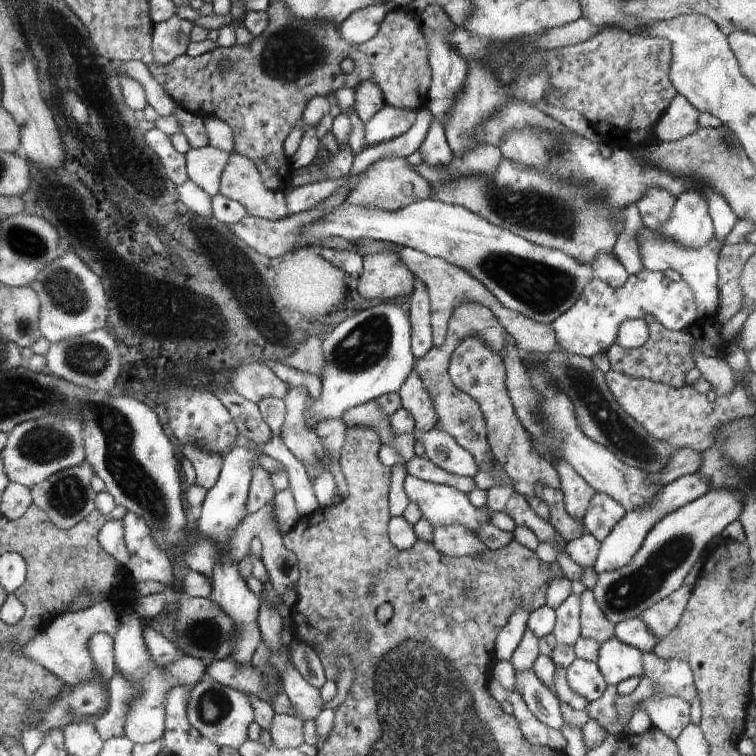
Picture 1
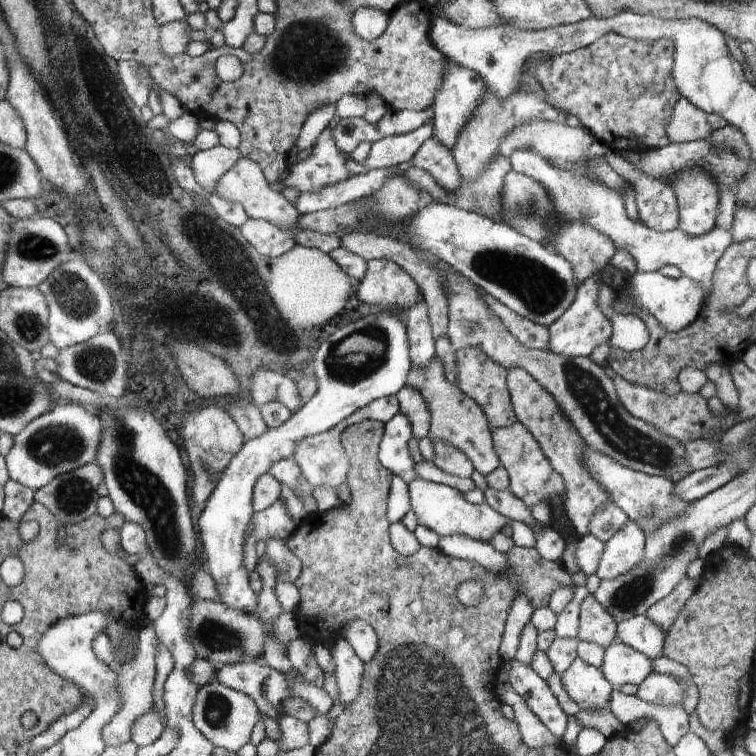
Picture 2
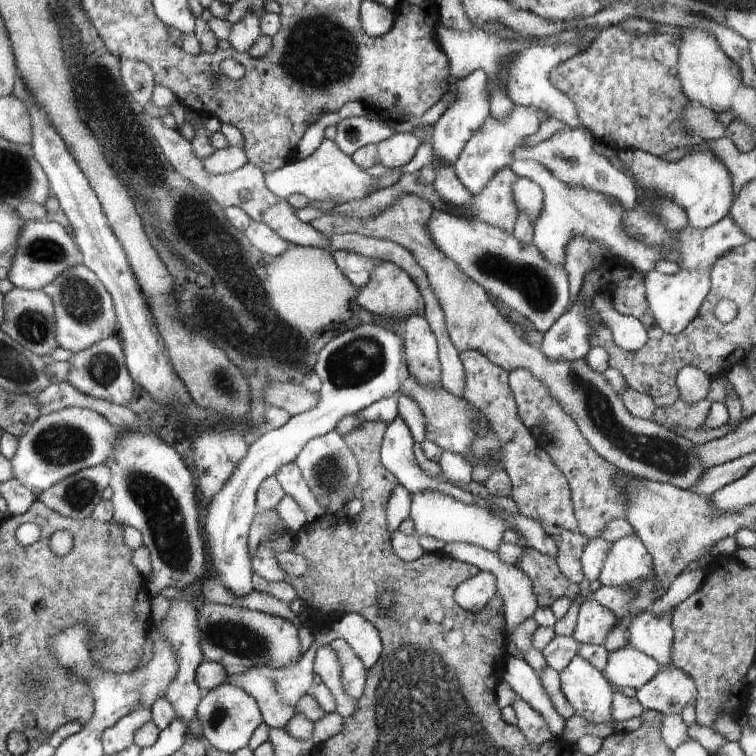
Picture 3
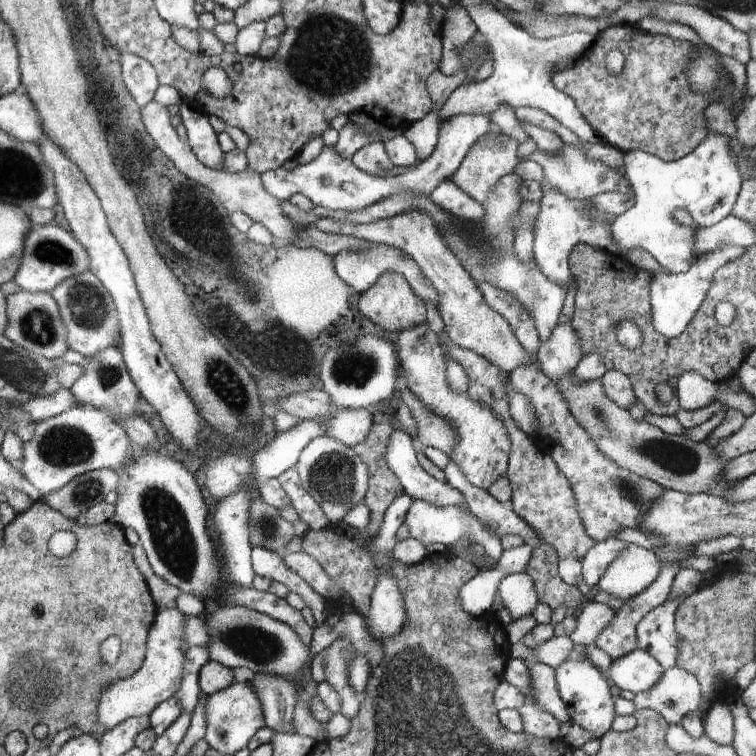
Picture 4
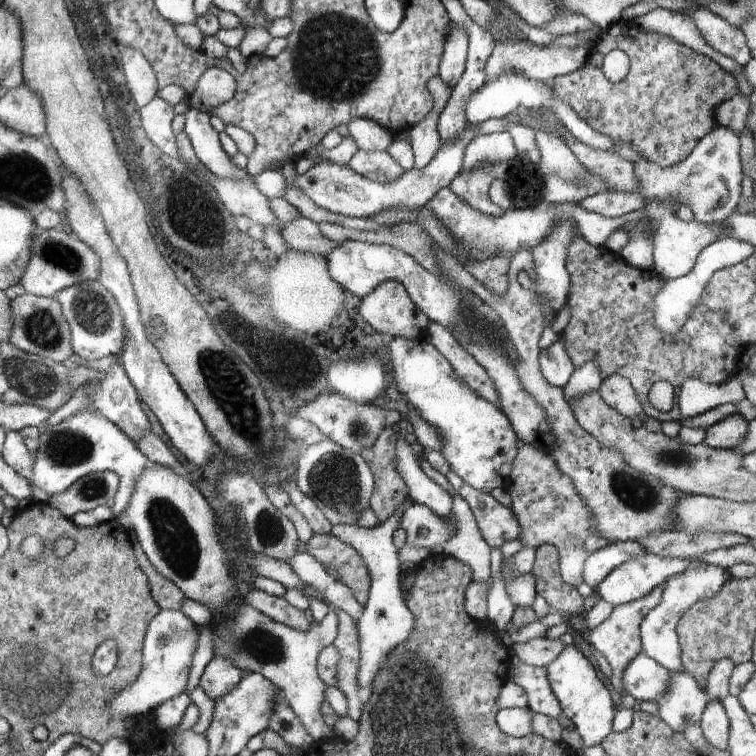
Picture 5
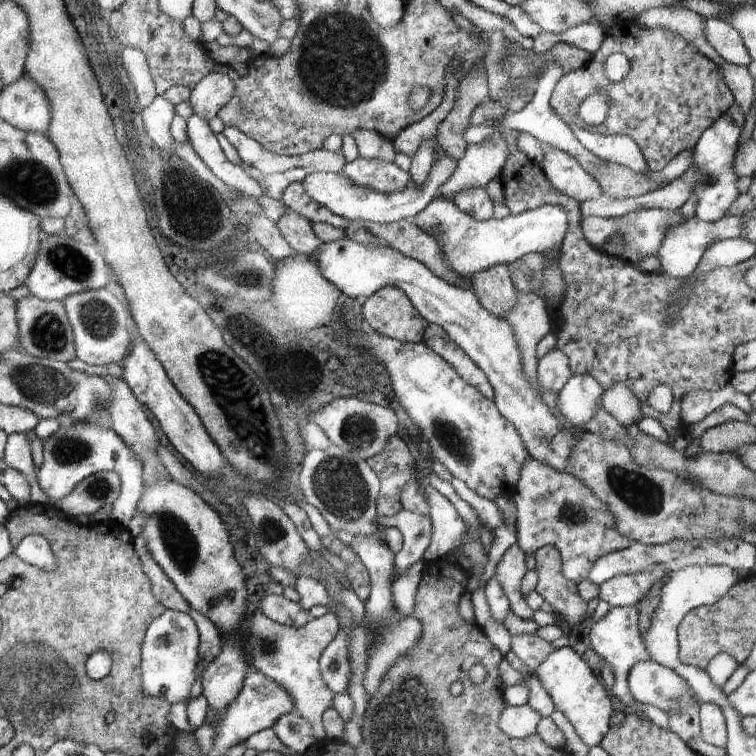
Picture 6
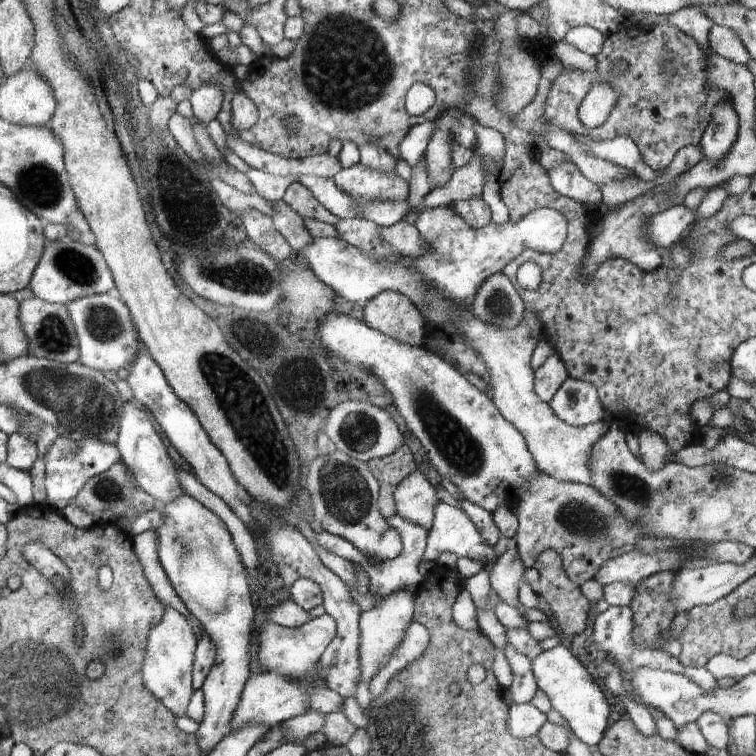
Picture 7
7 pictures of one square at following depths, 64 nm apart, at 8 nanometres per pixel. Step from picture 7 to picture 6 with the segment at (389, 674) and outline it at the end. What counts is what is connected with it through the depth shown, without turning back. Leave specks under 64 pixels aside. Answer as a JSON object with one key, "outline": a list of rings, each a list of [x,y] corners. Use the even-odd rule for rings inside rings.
{"outline":[[[378,528],[372,536],[354,536],[346,530],[335,532],[335,537],[350,546],[352,550],[360,557],[362,564],[367,568],[370,576],[371,591],[365,602],[364,624],[370,634],[370,644],[368,644],[368,664],[366,664],[366,674],[364,674],[364,688],[370,695],[376,694],[380,682],[388,669],[396,664],[398,658],[402,658],[406,652],[410,652],[418,640],[422,638],[422,624],[414,616],[402,618],[402,614],[394,608],[392,604],[392,586],[394,584],[394,558],[396,555],[384,542],[384,532]],[[374,622],[376,622],[376,632],[390,634],[390,641],[385,636],[376,636],[376,646],[374,646]]]}

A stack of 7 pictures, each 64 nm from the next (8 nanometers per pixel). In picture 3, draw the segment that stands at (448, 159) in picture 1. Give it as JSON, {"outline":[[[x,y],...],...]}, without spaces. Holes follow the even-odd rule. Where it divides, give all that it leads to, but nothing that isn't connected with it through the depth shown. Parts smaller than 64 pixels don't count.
{"outline":[[[431,144],[419,146],[416,154],[414,154],[414,158],[408,164],[398,168],[394,167],[394,169],[398,169],[398,172],[403,174],[411,173],[414,170],[422,170],[424,166],[434,166],[436,180],[434,180],[433,187],[440,200],[444,200],[444,202],[457,208],[462,208],[468,202],[472,202],[472,194],[456,178],[454,165],[434,160],[434,150],[432,150]]]}

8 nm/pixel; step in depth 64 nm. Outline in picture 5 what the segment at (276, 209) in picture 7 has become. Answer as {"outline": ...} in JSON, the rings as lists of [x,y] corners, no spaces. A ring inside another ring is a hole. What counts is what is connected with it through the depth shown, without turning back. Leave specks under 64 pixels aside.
{"outline":[[[300,216],[281,225],[280,234],[283,236],[287,246],[296,252],[326,255],[330,254],[336,246],[339,246],[339,242],[326,240],[320,234],[318,224],[312,222],[309,218]]]}

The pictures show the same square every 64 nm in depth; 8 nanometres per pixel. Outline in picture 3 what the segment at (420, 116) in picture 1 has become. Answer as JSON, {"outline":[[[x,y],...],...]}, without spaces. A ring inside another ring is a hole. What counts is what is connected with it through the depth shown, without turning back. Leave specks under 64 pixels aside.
{"outline":[[[396,133],[376,145],[381,170],[391,167],[401,167],[408,164],[420,146],[420,138],[416,134]]]}

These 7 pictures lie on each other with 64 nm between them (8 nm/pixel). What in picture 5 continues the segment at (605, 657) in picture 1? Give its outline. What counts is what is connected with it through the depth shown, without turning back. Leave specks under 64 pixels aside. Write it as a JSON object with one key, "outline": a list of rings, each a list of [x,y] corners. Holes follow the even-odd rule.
{"outline":[[[646,653],[638,656],[622,672],[622,686],[636,701],[658,702],[670,682],[670,672]]]}

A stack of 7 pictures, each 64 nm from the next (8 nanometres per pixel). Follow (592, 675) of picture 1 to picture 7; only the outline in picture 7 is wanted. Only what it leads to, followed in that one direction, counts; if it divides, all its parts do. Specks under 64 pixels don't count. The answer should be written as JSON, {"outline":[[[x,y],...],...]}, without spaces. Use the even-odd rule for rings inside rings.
{"outline":[[[558,645],[544,651],[531,665],[538,688],[548,695],[554,710],[558,710],[568,722],[570,730],[584,744],[598,746],[608,726],[608,700],[584,664],[580,664],[568,648]]]}

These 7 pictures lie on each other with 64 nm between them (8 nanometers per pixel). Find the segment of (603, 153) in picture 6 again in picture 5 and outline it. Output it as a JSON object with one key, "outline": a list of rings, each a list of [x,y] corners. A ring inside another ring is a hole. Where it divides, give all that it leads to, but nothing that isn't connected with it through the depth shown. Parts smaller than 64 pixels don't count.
{"outline":[[[504,72],[504,74],[500,74],[500,76],[486,82],[480,90],[472,92],[472,96],[470,96],[468,102],[466,102],[464,114],[466,114],[466,118],[468,118],[470,123],[480,124],[486,122],[486,120],[500,119],[501,117],[507,116],[518,107],[524,107],[525,109],[546,108],[546,110],[550,110],[578,142],[582,142],[584,146],[590,146],[590,148],[594,148],[594,150],[598,150],[598,152],[600,152],[600,150],[604,150],[604,152],[608,152],[608,154],[614,152],[614,154],[618,154],[618,158],[622,158],[622,160],[626,160],[626,162],[630,162],[630,164],[634,164],[634,162],[638,160],[638,156],[640,156],[630,144],[626,144],[626,142],[614,142],[612,138],[608,138],[608,136],[601,132],[596,132],[594,128],[590,128],[586,119],[578,116],[576,110],[574,110],[570,104],[566,104],[564,100],[556,98],[554,90],[548,88],[544,82],[528,80],[526,76],[516,74],[516,72]]]}

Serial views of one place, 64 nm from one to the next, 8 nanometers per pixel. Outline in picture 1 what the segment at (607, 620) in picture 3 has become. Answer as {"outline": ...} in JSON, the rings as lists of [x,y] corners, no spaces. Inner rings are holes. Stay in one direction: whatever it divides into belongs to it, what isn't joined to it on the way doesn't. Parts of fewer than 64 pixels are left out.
{"outline":[[[592,589],[582,592],[580,607],[581,637],[593,639],[599,644],[614,637],[615,626],[606,619],[598,607]]]}

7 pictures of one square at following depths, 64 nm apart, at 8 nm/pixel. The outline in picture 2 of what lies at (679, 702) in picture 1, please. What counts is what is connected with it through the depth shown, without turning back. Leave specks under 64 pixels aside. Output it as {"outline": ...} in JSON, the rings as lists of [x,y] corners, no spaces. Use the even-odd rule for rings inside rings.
{"outline":[[[614,688],[609,702],[609,710],[622,724],[629,725],[635,720],[651,718],[658,724],[664,740],[674,748],[688,732],[688,712],[683,704],[656,706],[640,700],[636,695],[626,695]]]}

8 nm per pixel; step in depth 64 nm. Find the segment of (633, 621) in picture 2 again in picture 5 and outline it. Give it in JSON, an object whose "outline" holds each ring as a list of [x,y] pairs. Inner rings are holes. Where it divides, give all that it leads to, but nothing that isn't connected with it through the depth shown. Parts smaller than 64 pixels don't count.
{"outline":[[[704,565],[686,568],[666,579],[666,588],[664,588],[660,604],[652,608],[640,623],[642,651],[670,672],[686,672],[681,662],[681,650],[676,632],[677,624],[686,610],[690,610],[700,600],[714,598],[724,588],[724,584],[730,582],[730,578],[732,575],[728,569],[716,565]]]}

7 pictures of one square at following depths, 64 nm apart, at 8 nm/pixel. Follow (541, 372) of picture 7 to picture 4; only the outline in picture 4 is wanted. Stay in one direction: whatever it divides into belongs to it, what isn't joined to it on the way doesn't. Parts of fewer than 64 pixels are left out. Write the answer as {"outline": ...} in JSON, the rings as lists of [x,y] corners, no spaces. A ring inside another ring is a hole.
{"outline":[[[572,319],[558,324],[550,338],[540,343],[536,351],[542,372],[551,380],[558,380],[574,370],[582,358],[578,332],[572,326]]]}

